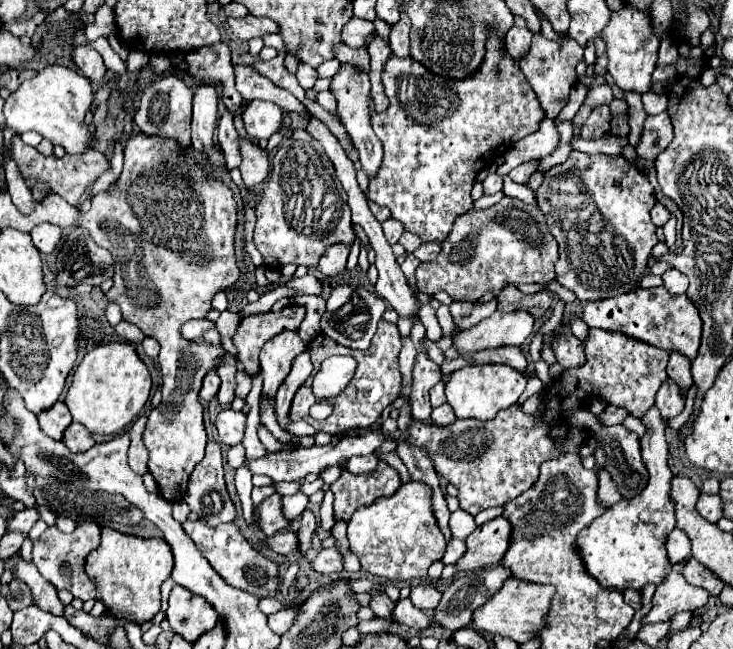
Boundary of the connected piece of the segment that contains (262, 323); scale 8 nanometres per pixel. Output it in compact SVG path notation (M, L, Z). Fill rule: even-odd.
M289 305L279 313L259 313L249 315L241 321L233 343L239 351L239 359L245 365L245 373L257 375L259 367L259 351L265 341L281 331L297 331L301 321L305 319L305 309L299 305Z

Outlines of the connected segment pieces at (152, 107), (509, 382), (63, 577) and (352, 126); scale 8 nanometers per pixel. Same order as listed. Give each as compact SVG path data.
M165 73L159 79L153 79L141 93L139 107L135 111L135 125L145 135L161 135L175 139L179 145L183 145L187 151L191 151L189 137L191 137L191 97L193 91L185 85L183 79L179 79L175 73Z
M475 365L475 367L463 367L455 371L447 385L445 395L447 403L453 407L457 419L479 419L479 421L491 421L499 411L509 409L517 403L523 389L527 385L525 375L517 373L515 369L509 369L505 365Z
M81 521L69 535L61 533L57 527L47 527L47 531L33 541L33 563L37 565L39 573L57 589L67 589L81 601L95 599L93 583L85 577L85 557L99 547L99 537L99 527L93 521Z
M341 63L341 69L333 75L329 89L337 99L337 115L341 117L343 127L351 135L353 145L361 155L363 171L369 177L373 177L377 173L379 165L381 165L383 149L381 149L381 141L377 139L377 135L373 133L371 123L369 123L369 75L361 67L353 65L353 63Z

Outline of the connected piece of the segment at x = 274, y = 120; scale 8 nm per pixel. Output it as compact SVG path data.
M251 101L243 111L243 123L251 137L269 139L283 127L283 111L267 101Z

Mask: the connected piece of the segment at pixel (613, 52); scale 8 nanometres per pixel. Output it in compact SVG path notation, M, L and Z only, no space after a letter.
M623 7L619 13L611 15L605 33L601 33L607 41L607 57L609 57L609 75L621 91L645 93L651 89L651 73L657 65L657 49L659 37L653 33L649 13L639 13L637 9Z

